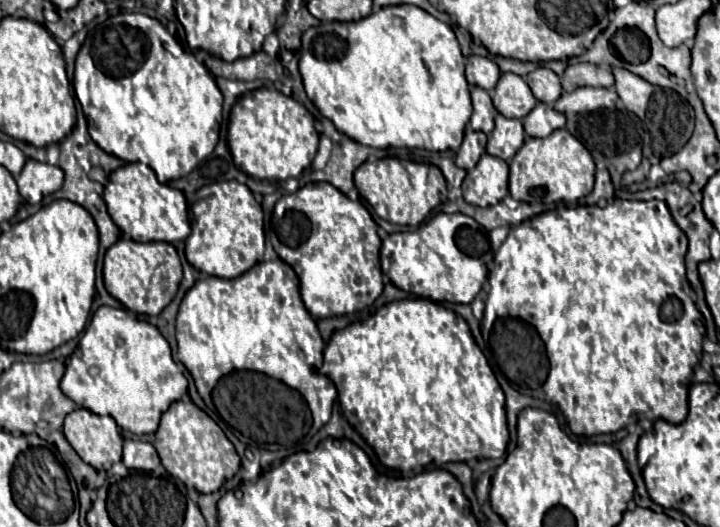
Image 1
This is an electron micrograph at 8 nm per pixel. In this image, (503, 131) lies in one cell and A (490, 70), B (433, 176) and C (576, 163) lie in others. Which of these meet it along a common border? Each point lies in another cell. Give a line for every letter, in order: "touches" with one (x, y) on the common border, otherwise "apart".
A: apart
B: apart
C: touches (518, 150)

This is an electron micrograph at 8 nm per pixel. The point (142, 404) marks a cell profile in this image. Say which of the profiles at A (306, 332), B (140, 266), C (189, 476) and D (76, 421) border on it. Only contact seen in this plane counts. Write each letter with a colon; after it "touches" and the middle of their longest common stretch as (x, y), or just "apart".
A: touches (176, 364)
B: touches (129, 311)
C: touches (165, 411)
D: touches (103, 414)

